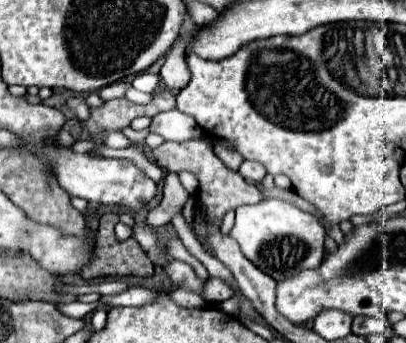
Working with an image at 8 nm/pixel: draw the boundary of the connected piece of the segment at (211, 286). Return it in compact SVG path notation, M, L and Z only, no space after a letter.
M209 277L207 283L205 283L205 287L203 287L203 293L201 295L209 303L221 303L221 301L233 297L233 293L235 291L225 281L221 281L217 277Z

